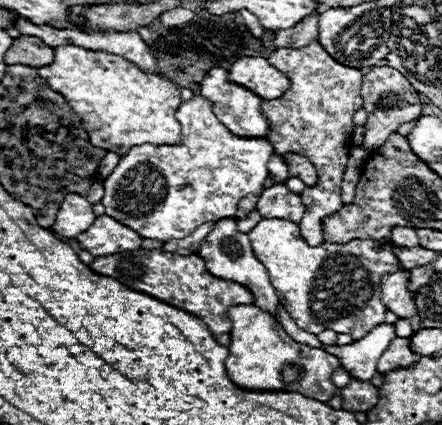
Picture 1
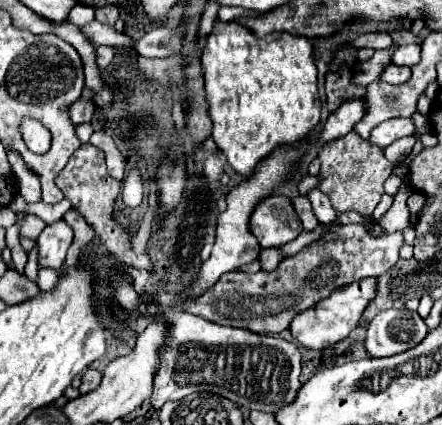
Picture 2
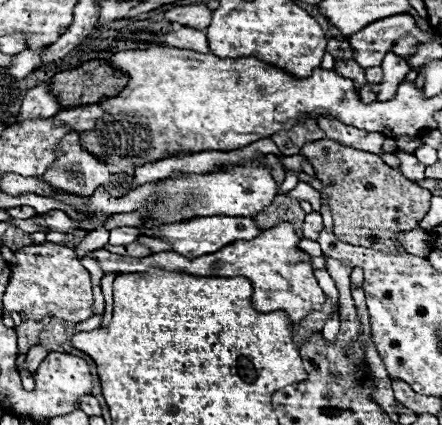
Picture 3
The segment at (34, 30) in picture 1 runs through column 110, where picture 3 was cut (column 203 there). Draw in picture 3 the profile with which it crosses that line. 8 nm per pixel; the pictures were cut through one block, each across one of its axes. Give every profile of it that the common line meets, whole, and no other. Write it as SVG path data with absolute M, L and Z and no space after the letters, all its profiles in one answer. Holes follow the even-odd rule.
M182 28L178 32L170 32L164 36L166 46L174 46L174 48L184 48L184 50L194 50L194 52L204 52L208 54L208 42L206 42L206 34L202 30L194 30L194 28Z

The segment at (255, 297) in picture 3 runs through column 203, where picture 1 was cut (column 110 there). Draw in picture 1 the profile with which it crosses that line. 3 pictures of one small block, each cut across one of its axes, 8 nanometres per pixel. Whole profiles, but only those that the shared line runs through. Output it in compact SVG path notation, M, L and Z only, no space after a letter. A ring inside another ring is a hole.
M160 248L154 250L132 250L132 252L122 252L122 254L112 254L104 258L94 258L90 268L96 274L110 276L118 282L122 282L126 288L144 292L152 298L158 298L170 306L176 306L192 316L198 316L206 322L210 332L214 336L230 332L230 320L228 320L228 308L236 304L254 304L254 294L232 280L222 280L212 276L204 260L200 256L172 256L172 252L164 252Z

